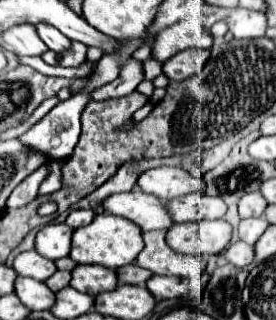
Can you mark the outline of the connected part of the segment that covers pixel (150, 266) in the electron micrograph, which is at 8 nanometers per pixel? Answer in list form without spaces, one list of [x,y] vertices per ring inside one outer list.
[[[165,230],[143,232],[145,248],[137,256],[135,264],[161,276],[181,276],[191,280],[191,298],[199,298],[203,292],[201,276],[205,272],[203,256],[187,256],[171,250],[165,242]]]

